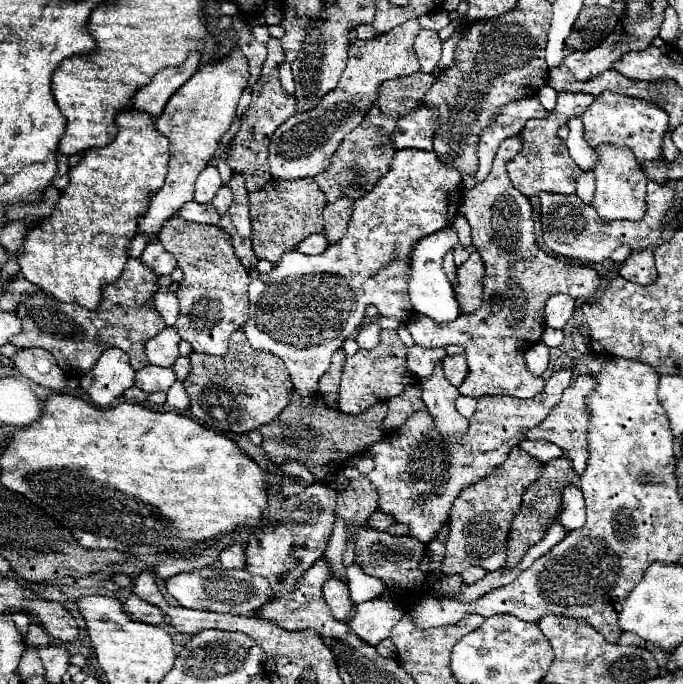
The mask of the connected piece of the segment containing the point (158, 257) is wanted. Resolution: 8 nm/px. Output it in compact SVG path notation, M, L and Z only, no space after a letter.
M150 239L140 261L150 267L158 277L162 275L170 275L176 269L176 261L174 257L170 257L170 253L166 253L166 249L162 249L162 243L158 239Z

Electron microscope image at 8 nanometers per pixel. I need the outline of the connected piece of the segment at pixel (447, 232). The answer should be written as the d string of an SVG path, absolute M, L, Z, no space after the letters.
M446 227L440 229L436 233L430 233L422 239L416 241L416 245L410 251L410 275L408 275L408 295L410 295L410 303L412 309L416 313L428 315L430 319L434 319L436 323L450 323L454 319L458 319L458 301L454 297L454 289L442 269L442 259L448 251L454 249L454 245L458 243L456 231L454 227Z

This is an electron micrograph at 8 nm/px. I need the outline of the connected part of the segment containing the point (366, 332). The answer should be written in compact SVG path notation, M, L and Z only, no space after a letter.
M380 317L375 323L364 325L356 336L356 342L361 349L372 349L379 341L380 330L382 329L398 329L402 323L398 323L398 319L390 319L390 317Z

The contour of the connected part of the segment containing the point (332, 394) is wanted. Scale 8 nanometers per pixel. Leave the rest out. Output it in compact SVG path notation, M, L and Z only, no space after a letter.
M336 351L332 357L330 369L320 377L320 393L326 399L326 403L334 405L334 407L336 407L336 399L338 399L338 387L340 387L340 375L342 375L344 363L346 363L344 351Z

